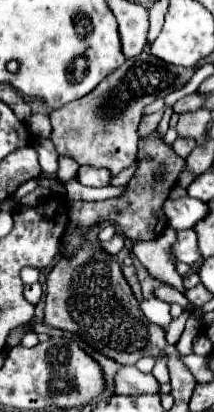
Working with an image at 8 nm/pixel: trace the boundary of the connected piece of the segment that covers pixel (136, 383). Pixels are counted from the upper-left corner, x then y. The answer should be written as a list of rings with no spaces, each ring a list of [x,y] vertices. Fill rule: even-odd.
[[[121,367],[113,379],[113,391],[115,393],[159,393],[159,383],[153,375],[141,373],[137,367]]]

